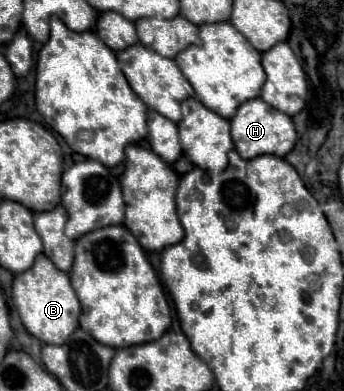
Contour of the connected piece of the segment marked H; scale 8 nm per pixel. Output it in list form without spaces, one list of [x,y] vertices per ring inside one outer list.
[[[261,99],[247,101],[237,109],[235,117],[231,119],[231,137],[233,137],[237,153],[245,159],[253,159],[259,155],[285,157],[295,147],[295,141],[297,141],[297,133],[295,133],[291,117],[273,109]]]

